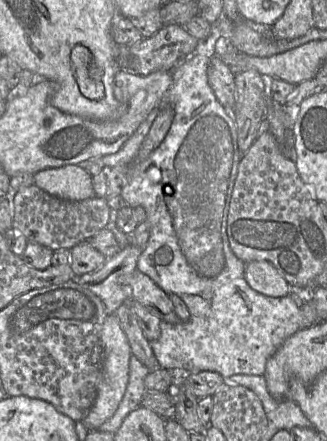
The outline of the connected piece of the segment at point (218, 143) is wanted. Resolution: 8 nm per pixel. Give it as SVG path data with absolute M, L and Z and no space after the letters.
M192 54L172 71L172 85L157 110L170 106L174 118L162 143L144 161L133 163L153 124L146 119L118 152L102 159L105 166L129 166L129 180L120 195L121 201L131 208L142 206L151 225L150 237L137 260L137 269L168 295L179 296L190 313L187 322L160 322L160 337L149 342L159 367L168 370L179 368L187 374L215 372L223 378L264 376L267 360L286 339L302 329L302 313L290 296L272 298L251 289L244 277L246 263L230 248L227 216L242 154L232 114L218 101L209 85L209 62L210 58L204 54Z

